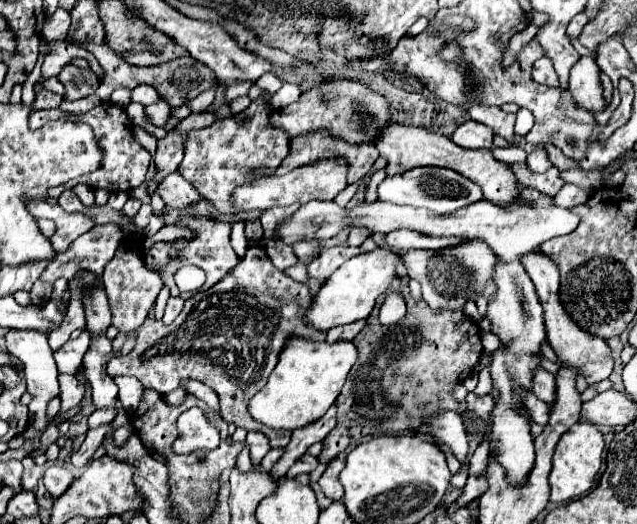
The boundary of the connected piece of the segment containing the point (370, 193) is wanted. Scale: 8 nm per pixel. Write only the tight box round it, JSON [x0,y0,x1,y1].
[365,169,385,203]

